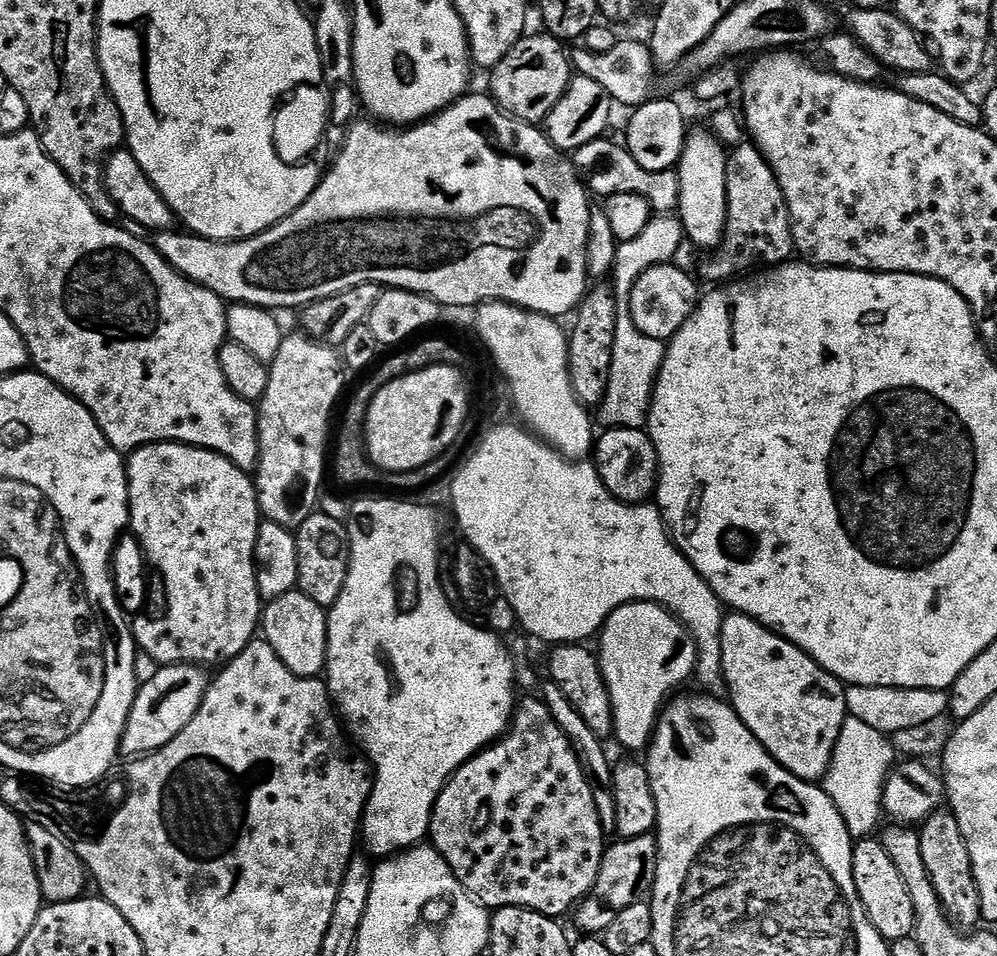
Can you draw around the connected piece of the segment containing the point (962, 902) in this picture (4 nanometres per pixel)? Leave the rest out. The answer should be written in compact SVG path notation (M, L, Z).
M937 810L927 820L919 825L920 849L922 850L922 862L924 869L937 898L940 900L940 907L944 909L944 914L957 929L972 930L977 927L976 923L981 923L980 915L980 895L976 879L972 873L972 863L970 862L970 850L966 850L966 838L962 838L962 830L958 830L956 815L950 810Z

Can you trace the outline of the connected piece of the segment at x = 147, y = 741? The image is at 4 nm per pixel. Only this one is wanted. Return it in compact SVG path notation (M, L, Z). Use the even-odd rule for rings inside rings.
M170 664L159 669L150 682L139 685L132 709L128 715L128 726L120 739L120 752L128 758L151 754L165 748L188 723L202 706L208 690L210 676L203 667L194 664Z

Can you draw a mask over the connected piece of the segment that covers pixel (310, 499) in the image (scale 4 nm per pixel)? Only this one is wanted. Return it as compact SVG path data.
M307 334L285 335L278 354L268 370L266 394L258 401L258 430L260 431L260 459L254 469L256 497L264 520L278 522L283 528L297 529L306 518L317 511L321 499L320 483L324 480L324 455L329 455L328 423L336 408L336 399L344 388L340 353L327 343L313 340Z

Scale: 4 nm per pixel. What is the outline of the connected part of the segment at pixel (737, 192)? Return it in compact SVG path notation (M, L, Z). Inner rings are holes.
M744 142L731 149L726 194L728 217L724 237L712 254L716 256L710 257L704 264L705 278L716 280L712 282L728 282L757 266L775 266L791 261L794 256L792 220L788 217L782 186L766 157L751 143Z

